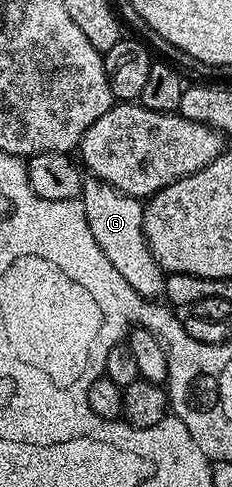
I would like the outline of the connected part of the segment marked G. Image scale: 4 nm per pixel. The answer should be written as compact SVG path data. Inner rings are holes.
M93 176L83 177L80 200L84 204L84 216L88 216L88 228L92 228L92 236L96 244L100 244L100 252L112 260L112 268L116 268L122 280L136 288L142 298L161 299L166 292L166 274L146 243L143 203Z

